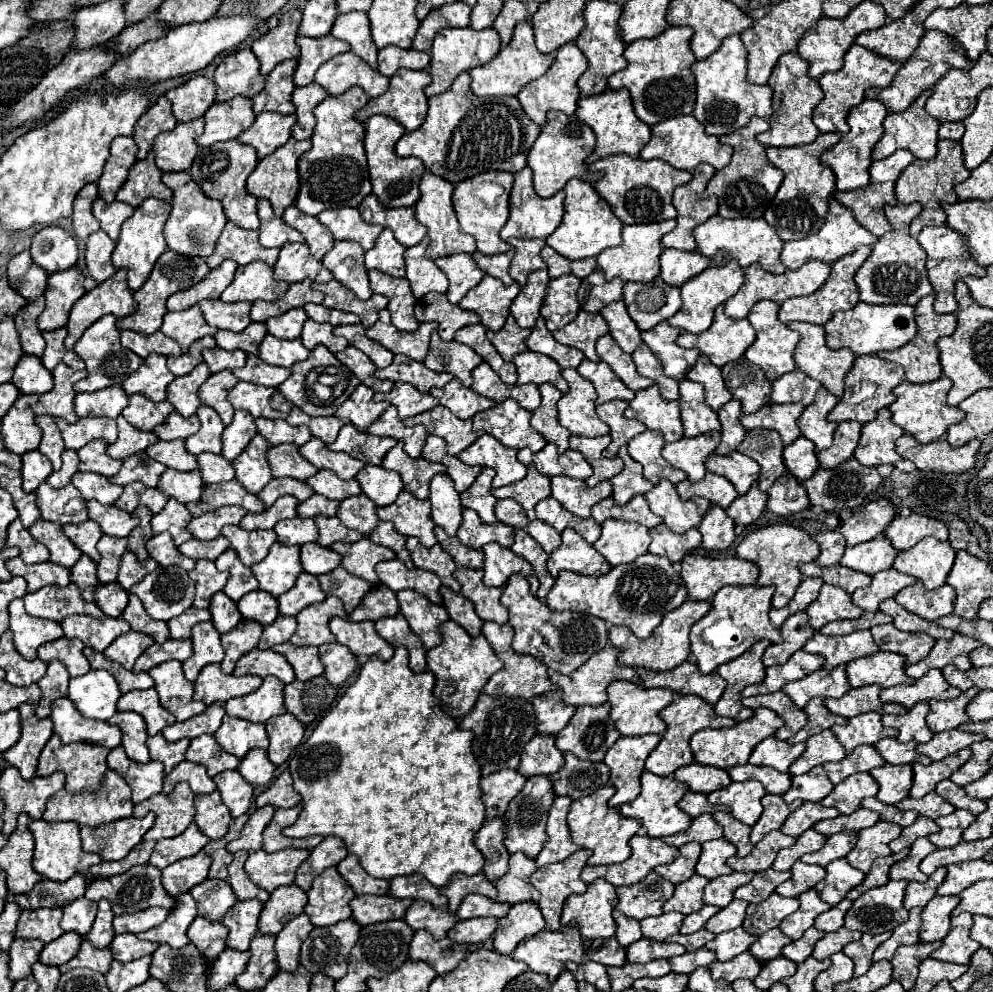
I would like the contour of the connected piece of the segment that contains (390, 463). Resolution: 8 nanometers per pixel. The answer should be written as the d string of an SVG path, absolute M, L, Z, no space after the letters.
M397 442L397 446L393 446L393 450L383 458L383 468L399 472L405 490L419 500L425 500L429 496L431 478L439 472L445 472L443 464L435 464L425 458L407 456L401 442Z

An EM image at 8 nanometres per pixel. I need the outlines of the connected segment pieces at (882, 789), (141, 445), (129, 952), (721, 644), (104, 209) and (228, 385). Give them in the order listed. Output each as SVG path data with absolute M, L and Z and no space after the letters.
M883 764L879 768L873 768L871 776L879 784L877 798L885 804L897 804L905 800L913 786L913 770L909 764L903 764L903 766Z
M123 416L117 418L117 428L119 428L119 438L115 444L107 448L107 454L115 460L125 460L135 452L143 452L159 440L155 432L141 432L133 428Z
M117 934L111 942L111 952L113 952L113 958L119 960L119 962L131 962L135 958L141 958L141 956L147 956L147 954L153 954L157 944L153 942L141 942L137 940L135 934Z
M723 586L713 596L713 608L705 618L693 624L691 628L691 654L697 660L697 666L703 674L711 674L717 666L741 656L757 640L769 638L771 642L781 642L779 628L773 628L769 620L773 586Z
M97 198L93 204L93 214L101 222L101 230L105 230L113 240L117 240L121 232L121 224L133 214L133 208L125 202L115 200L107 204L101 198Z
M223 370L223 372L217 372L217 374L211 374L209 380L199 388L199 398L203 404L211 406L223 420L223 424L231 424L231 418L233 418L233 406L231 402L227 400L227 394L229 390L237 384L239 380L233 376L231 370Z

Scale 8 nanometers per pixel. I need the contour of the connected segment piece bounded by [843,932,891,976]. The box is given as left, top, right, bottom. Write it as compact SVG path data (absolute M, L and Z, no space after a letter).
M865 932L861 940L851 942L851 944L847 944L843 948L843 954L847 954L855 962L855 976L861 976L871 968L875 948L879 944L883 944L889 936L891 936L891 932L885 932L885 934L869 934L869 932Z

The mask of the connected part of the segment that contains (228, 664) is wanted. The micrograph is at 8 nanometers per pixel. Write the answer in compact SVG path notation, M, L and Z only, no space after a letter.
M241 620L231 632L221 636L221 644L225 648L225 660L221 662L221 672L231 674L237 660L253 650L261 638L263 626L253 620Z

